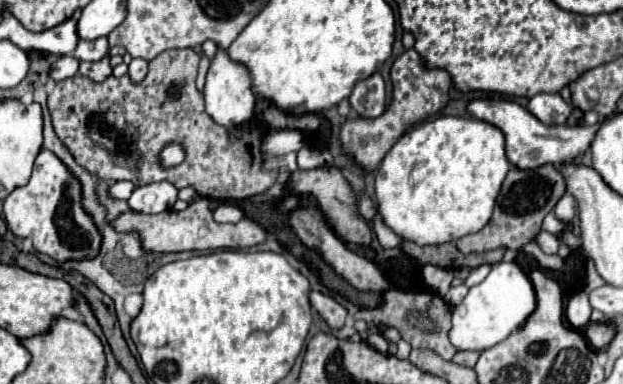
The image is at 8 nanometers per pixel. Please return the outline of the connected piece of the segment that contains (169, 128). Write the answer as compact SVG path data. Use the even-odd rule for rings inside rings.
M170 49L156 55L150 61L148 75L144 77L142 83L130 81L128 75L122 77L110 75L102 83L90 83L90 79L82 79L82 75L58 81L54 91L48 95L48 107L56 135L64 141L64 145L70 149L76 161L100 179L110 181L126 179L130 165L130 161L126 159L132 157L136 159L136 169L132 175L128 175L128 179L138 187L154 181L170 181L178 189L192 185L204 197L234 199L234 201L262 193L264 189L272 187L278 177L276 169L264 169L264 157L260 149L264 133L250 121L250 125L248 123L240 125L238 127L240 135L234 135L234 143L230 141L228 129L216 125L204 111L204 99L196 87L198 63L200 55L194 49ZM170 143L182 145L186 153L186 159L176 167L164 167L160 163L160 153Z

